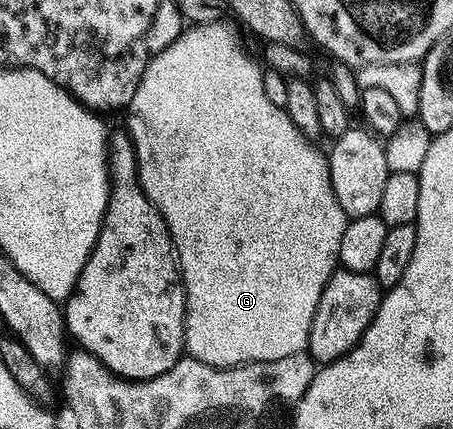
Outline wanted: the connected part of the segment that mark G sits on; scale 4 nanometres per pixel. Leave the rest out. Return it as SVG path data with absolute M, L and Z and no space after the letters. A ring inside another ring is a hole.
M221 20L210 23L190 24L178 35L176 41L168 44L152 61L144 72L140 84L136 88L136 96L132 96L126 114L125 129L130 135L130 140L134 144L134 155L138 157L138 183L142 185L142 190L150 198L150 202L162 213L162 219L166 222L166 227L170 233L170 238L174 242L174 253L178 259L178 269L182 271L182 287L186 290L186 337L184 339L184 350L189 357L200 360L209 366L242 366L246 362L263 362L264 360L280 360L280 356L292 356L303 353L310 344L310 329L312 320L316 316L316 308L320 304L320 296L328 284L335 270L339 269L338 253L340 252L340 240L344 237L344 228L348 221L344 208L340 208L340 200L336 200L336 192L330 183L330 159L325 153L322 154L313 146L315 144L304 132L292 122L283 107L272 104L268 96L264 96L264 80L262 79L263 67L257 66L250 59L248 51L242 47L242 38L238 35L239 27L233 21Z

